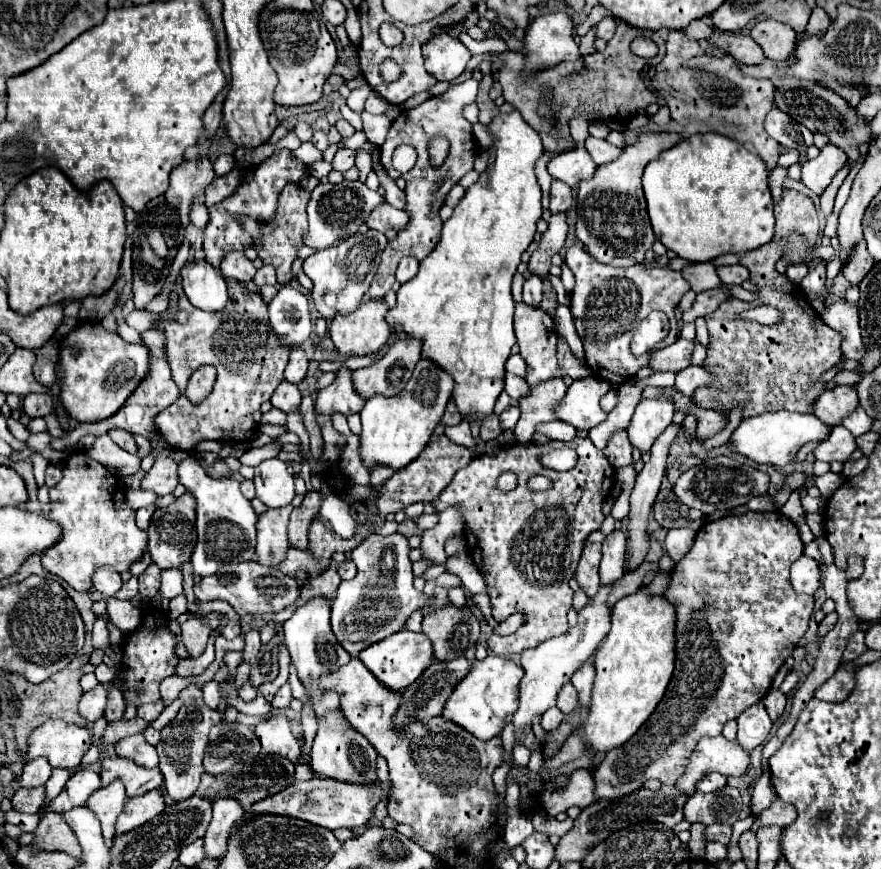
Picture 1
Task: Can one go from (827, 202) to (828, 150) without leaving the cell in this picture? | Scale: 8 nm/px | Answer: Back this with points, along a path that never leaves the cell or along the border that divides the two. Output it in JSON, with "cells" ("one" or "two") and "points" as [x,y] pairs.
{"cells":"two","points":[[820,196],[823,195],[825,189],[827,189],[827,187],[831,184],[831,181],[836,177],[836,174],[844,166],[849,165]]}

